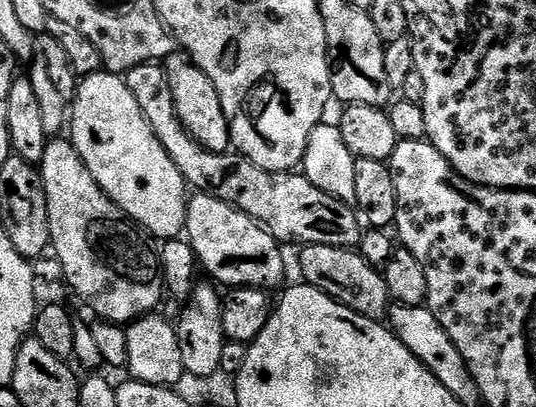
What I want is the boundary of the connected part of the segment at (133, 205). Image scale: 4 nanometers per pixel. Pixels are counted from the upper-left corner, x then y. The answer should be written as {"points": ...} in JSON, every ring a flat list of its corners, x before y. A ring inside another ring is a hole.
{"points":[[109,72,85,75,79,81,78,93,72,99,72,105,74,111,70,114,68,137,74,143,76,152,80,152,98,187,124,211,131,222,141,226,155,239,179,237,186,229,188,183,176,164,172,164,168,152,164,152,160,140,156,140,156,132,152,132,148,120,144,120,144,112,140,112,136,96,132,96,132,92,126,87,125,77]]}

